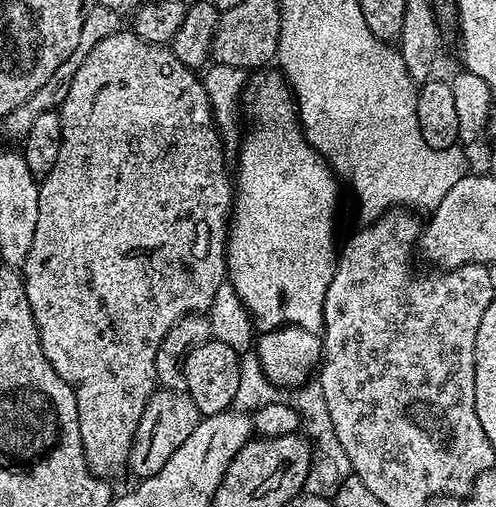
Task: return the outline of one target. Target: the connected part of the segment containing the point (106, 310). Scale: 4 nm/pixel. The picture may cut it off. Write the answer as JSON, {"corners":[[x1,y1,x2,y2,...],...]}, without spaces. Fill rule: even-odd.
{"corners":[[121,31,110,35,110,39,102,39,86,55,86,59,81,63,72,74,70,91,66,91,66,99,60,105,58,110,62,119,62,151,58,151,58,159,54,162,54,167,43,174,39,182,40,190,38,191,38,227,34,230,34,243,30,247,30,255,26,255,22,266,22,276,24,279,24,290,26,299,30,299,30,311,34,315,34,323,38,327,38,339,42,343,42,355,50,359,50,367,66,379,66,383,74,391,74,399,78,403,78,431,82,431,82,451,86,455,86,461,90,471,98,477,105,479,111,478,111,473,125,472,130,455,130,447,134,443,134,431,142,419,142,411,150,399,150,395,155,393,158,384,155,375,156,360,158,359,158,347,162,347,162,339,166,339,166,331,178,323,178,319,187,317,189,313,207,314,214,300,214,295,220,284,226,281,228,271,228,222,232,215,232,199,234,196,234,181,230,176,230,169,224,162,223,145,219,139,219,131,213,124,212,107,210,99,207,97,207,91,204,89,204,82,193,70,187,69,178,58,172,53,171,48,167,45,155,45,146,39,142,39,135,31]]}

